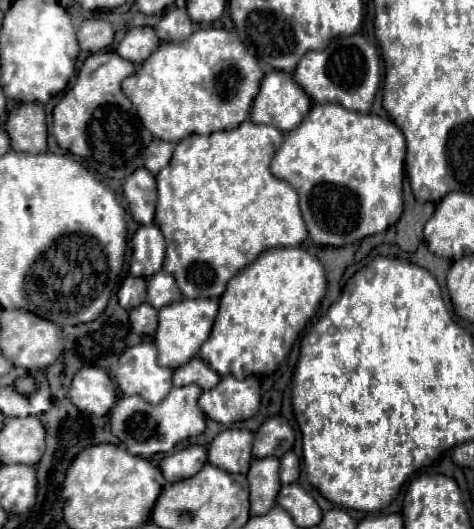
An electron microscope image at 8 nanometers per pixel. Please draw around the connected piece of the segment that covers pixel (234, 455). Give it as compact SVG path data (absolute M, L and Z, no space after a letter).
M224 430L208 448L208 462L230 474L246 474L252 460L254 434L250 430Z

